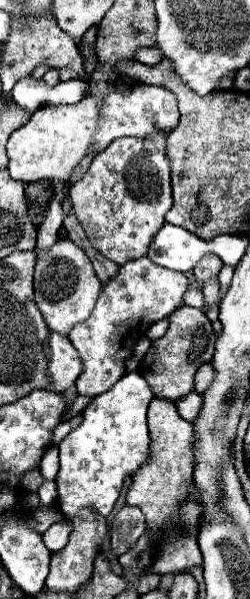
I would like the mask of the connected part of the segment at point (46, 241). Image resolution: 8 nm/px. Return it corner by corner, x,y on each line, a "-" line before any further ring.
62,191
56,193
50,201
50,207
48,207
48,213
46,213
46,219
44,223
38,227
38,241
36,241
36,253
38,251
46,251
50,249
56,241
58,241
58,233
60,233
60,227
62,227
62,207
60,207
60,201
62,201

